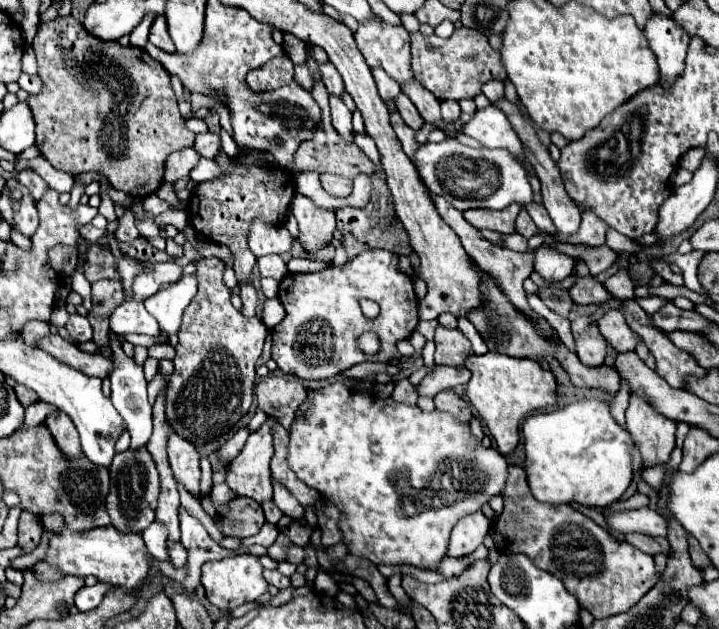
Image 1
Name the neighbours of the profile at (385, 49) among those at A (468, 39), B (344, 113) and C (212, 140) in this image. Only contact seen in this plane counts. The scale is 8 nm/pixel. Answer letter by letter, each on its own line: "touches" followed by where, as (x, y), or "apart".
A: touches (410, 56)
B: apart
C: apart

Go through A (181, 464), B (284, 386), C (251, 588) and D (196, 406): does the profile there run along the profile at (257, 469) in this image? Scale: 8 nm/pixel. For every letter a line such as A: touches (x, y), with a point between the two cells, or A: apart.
A: apart
B: touches (276, 417)
C: apart
D: apart

